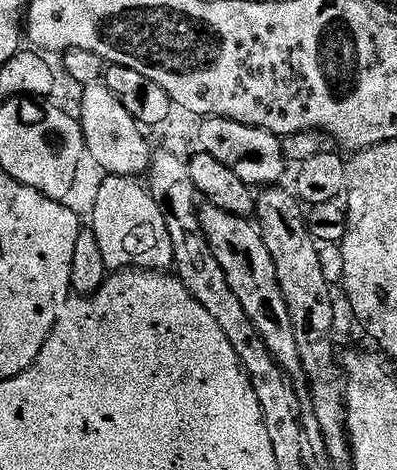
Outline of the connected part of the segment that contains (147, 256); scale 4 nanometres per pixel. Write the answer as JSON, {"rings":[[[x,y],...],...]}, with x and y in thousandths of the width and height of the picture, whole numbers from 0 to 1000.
{"rings":[[[277,370],[262,377],[227,460],[227,485],[242,500],[275,574],[350,570],[413,577],[436,566],[433,504],[423,498],[413,457],[375,404],[335,377]]]}

